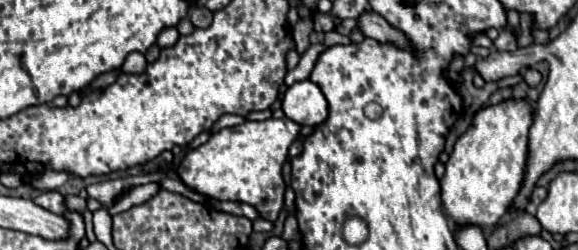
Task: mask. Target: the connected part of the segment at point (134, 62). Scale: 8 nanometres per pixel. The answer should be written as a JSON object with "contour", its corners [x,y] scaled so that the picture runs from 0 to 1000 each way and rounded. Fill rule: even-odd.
{"contour":[[[230,204],[230,212],[223,212],[223,220],[220,220],[220,236],[216,236],[216,252],[213,252],[213,268],[209,268],[209,276],[213,276],[216,292],[244,292],[251,268],[254,268],[251,220],[247,220],[247,212]]]}

